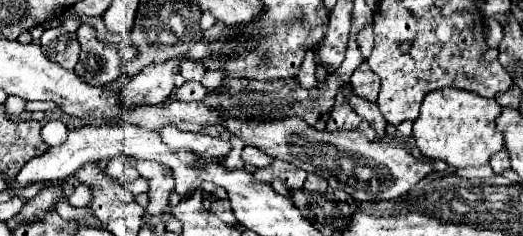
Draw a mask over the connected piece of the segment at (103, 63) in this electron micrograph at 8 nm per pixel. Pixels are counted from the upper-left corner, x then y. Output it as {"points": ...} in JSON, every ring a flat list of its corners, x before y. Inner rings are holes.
{"points":[[80,25,76,31,80,43,80,59,76,63,76,73,88,85,100,87,114,81,122,73,124,59,114,45,104,45,96,39,96,33,90,25]]}

